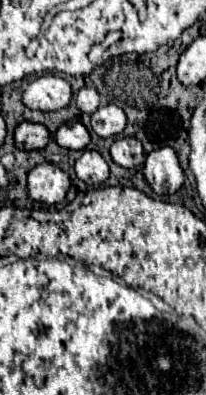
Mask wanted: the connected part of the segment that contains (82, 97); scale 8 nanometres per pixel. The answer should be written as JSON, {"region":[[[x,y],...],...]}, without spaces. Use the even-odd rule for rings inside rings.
{"region":[[[80,88],[76,94],[76,106],[80,112],[86,112],[86,114],[92,114],[98,108],[98,100],[100,96],[94,88]]]}

